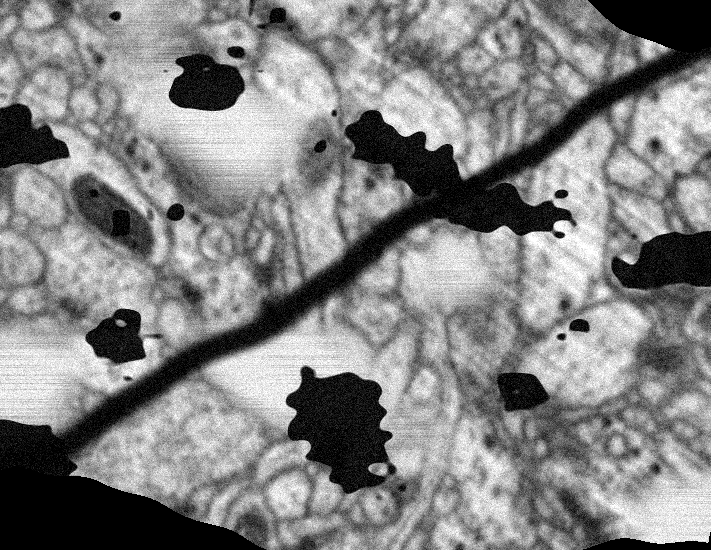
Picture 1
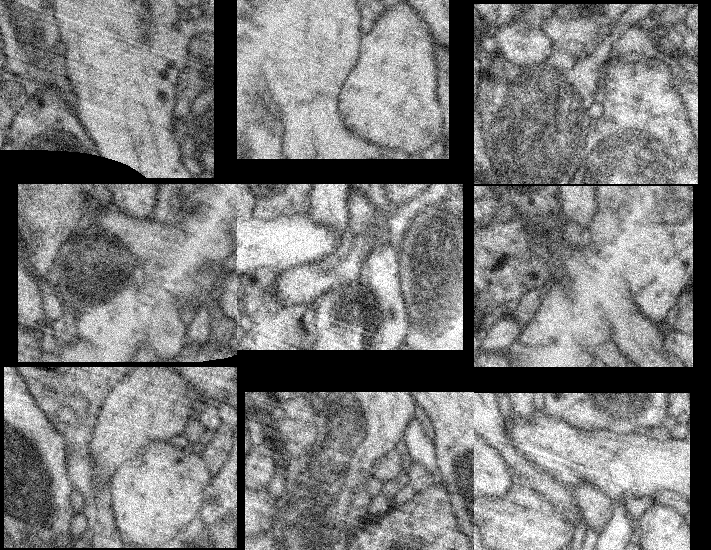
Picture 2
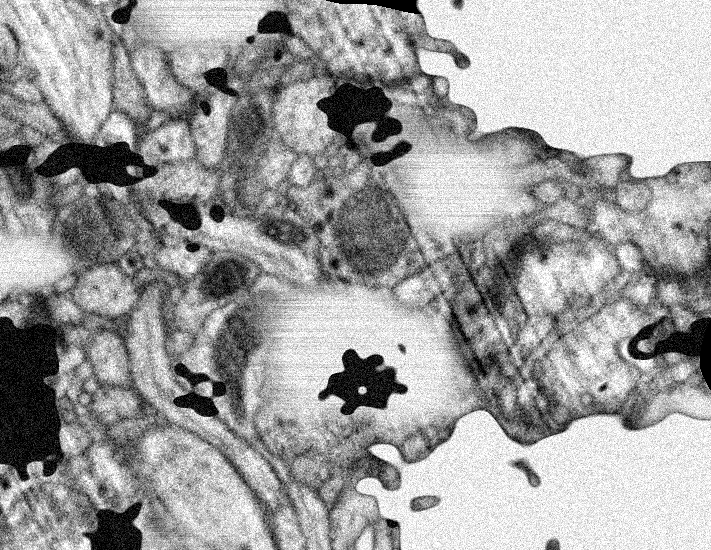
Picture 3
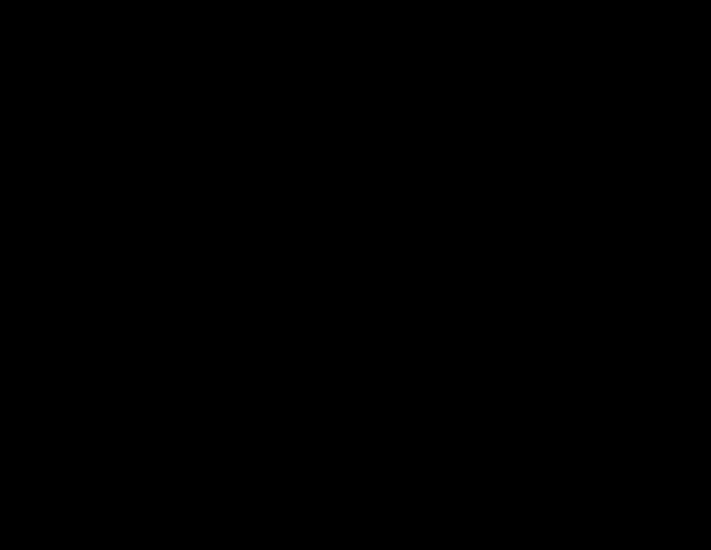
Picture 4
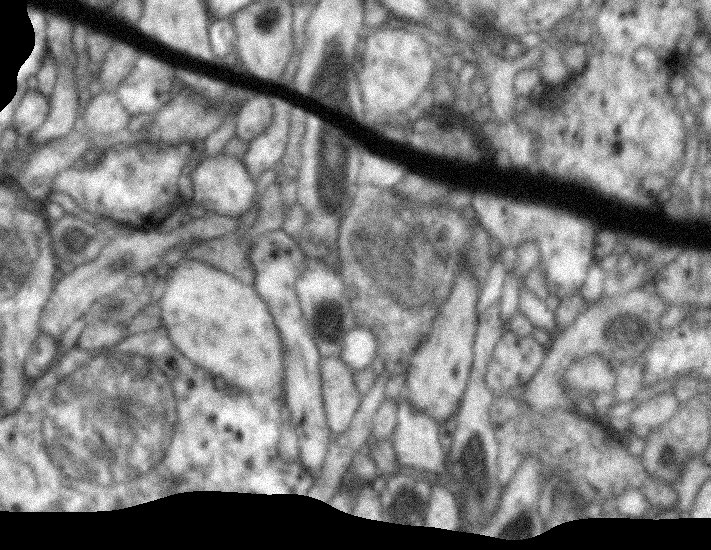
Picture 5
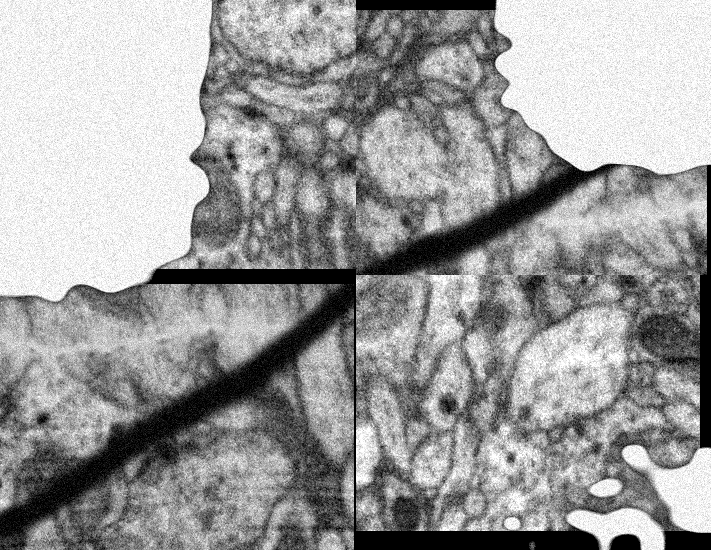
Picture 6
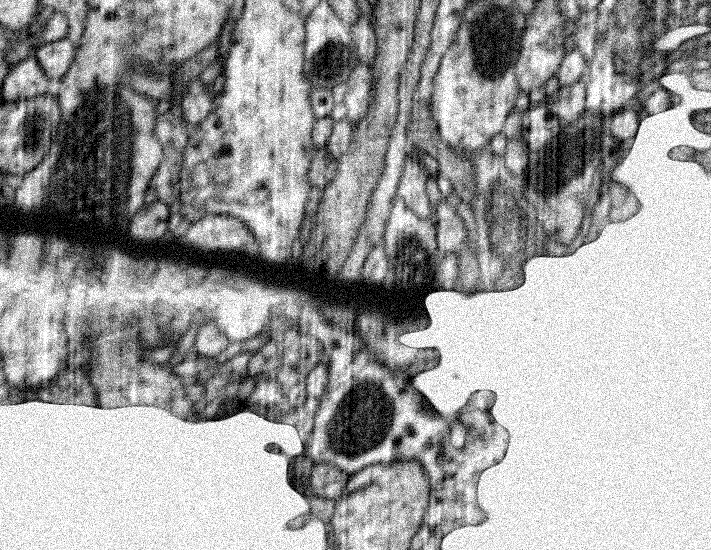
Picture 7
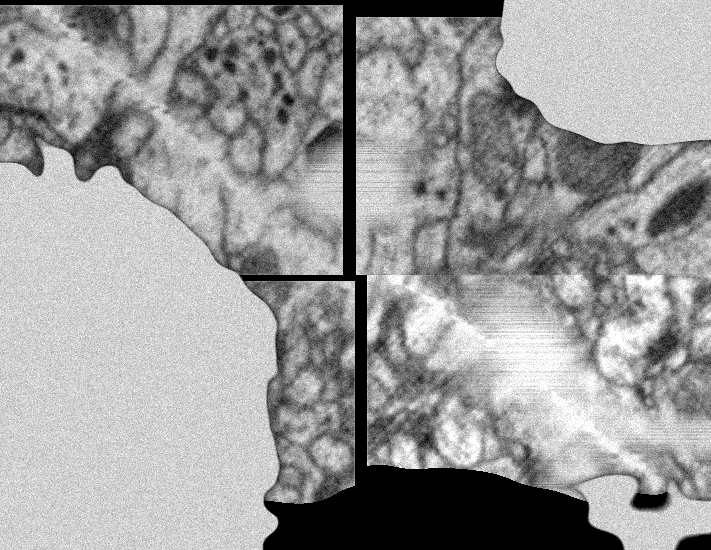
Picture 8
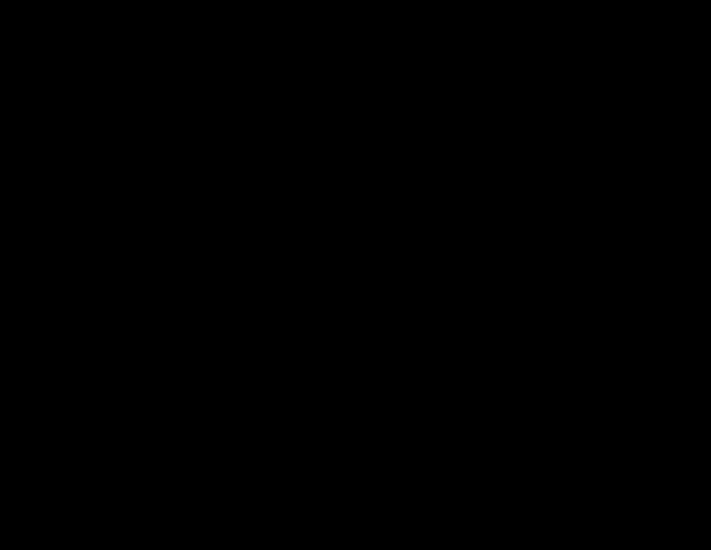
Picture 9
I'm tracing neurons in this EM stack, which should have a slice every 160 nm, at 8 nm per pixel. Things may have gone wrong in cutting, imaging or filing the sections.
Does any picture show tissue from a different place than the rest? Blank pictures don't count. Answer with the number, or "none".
7

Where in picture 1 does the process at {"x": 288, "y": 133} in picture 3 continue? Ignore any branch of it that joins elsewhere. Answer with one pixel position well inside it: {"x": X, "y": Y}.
{"x": 418, "y": 120}

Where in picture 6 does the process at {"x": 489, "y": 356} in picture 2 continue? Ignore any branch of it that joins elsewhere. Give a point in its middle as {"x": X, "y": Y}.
{"x": 528, "y": 153}

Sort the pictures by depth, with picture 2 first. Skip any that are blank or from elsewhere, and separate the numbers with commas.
2, 8, 1, 6, 5, 3

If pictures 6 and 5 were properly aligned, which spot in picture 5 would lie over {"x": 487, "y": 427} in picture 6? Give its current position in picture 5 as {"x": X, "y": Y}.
{"x": 287, "y": 367}

